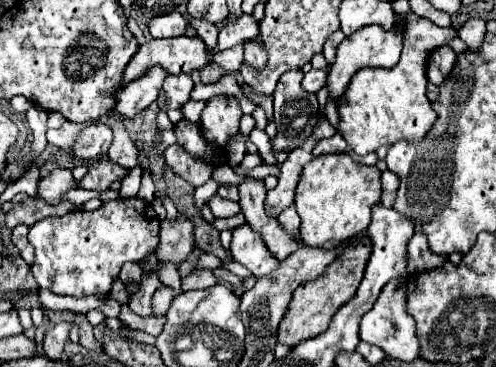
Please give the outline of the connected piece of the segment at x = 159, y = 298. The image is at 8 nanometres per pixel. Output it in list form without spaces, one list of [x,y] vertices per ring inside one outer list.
[[[162,286],[158,288],[158,292],[154,292],[154,300],[152,300],[152,308],[154,308],[154,316],[164,316],[170,302],[174,298],[174,290],[170,286]]]

